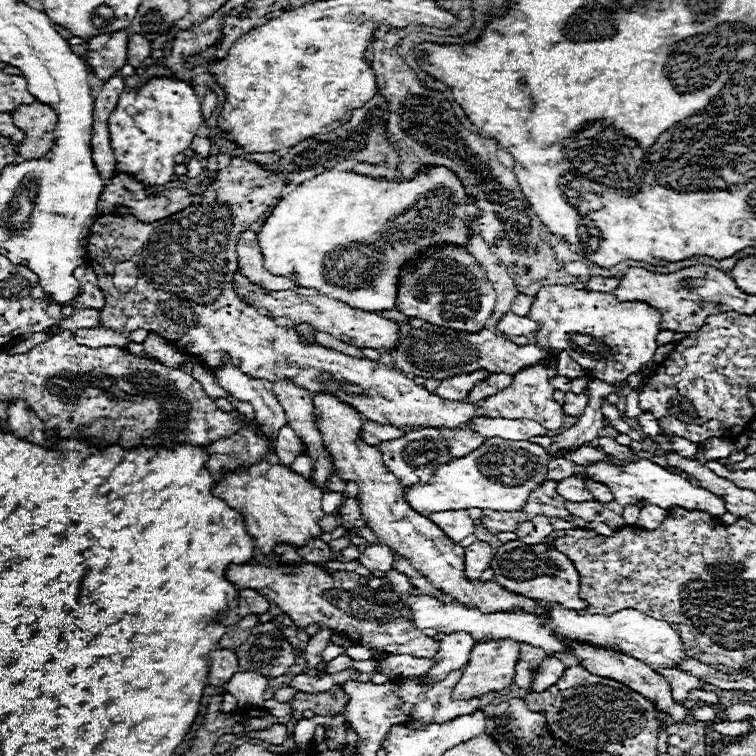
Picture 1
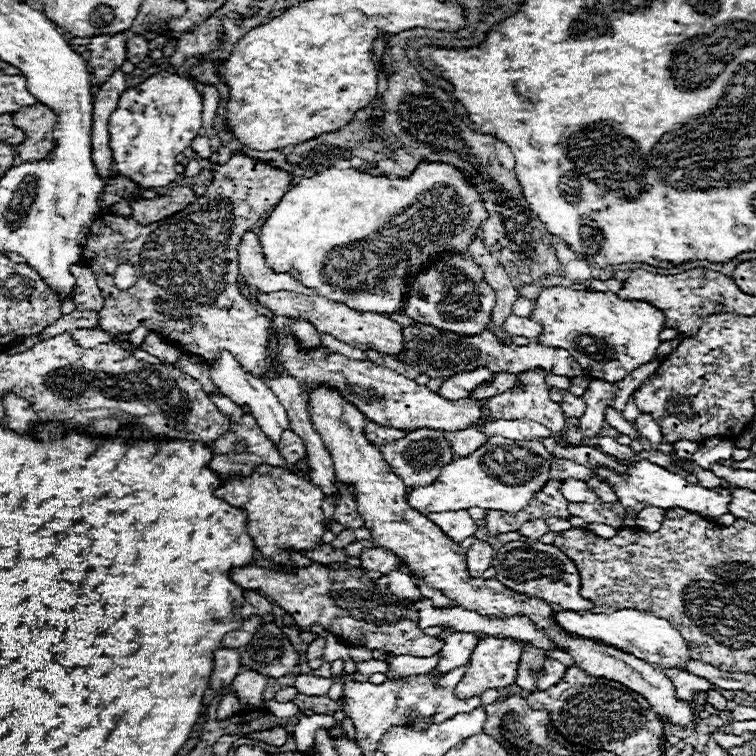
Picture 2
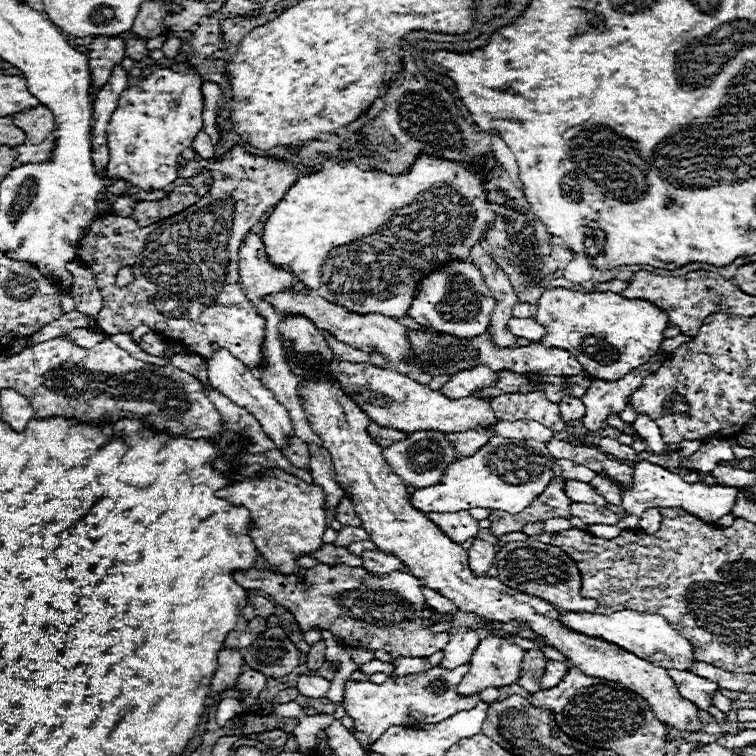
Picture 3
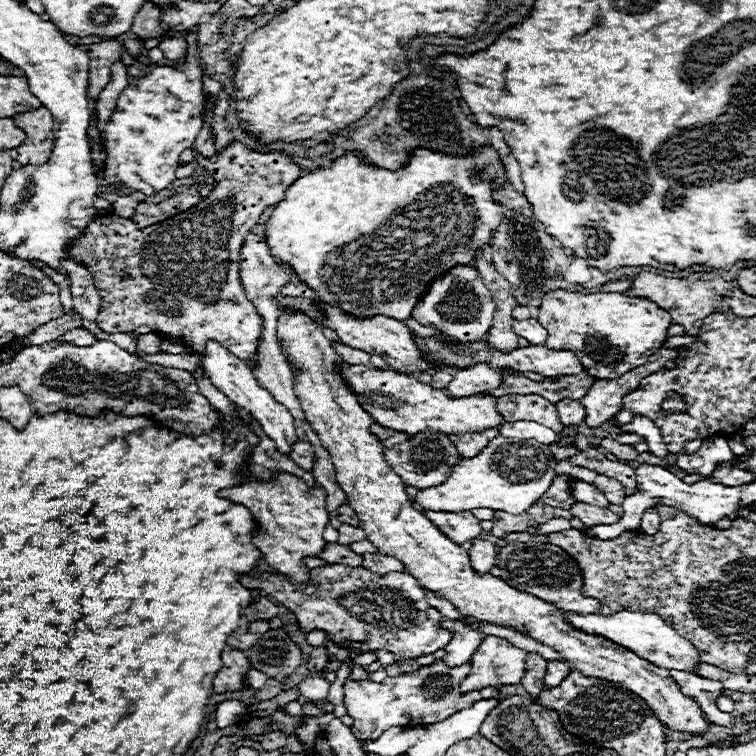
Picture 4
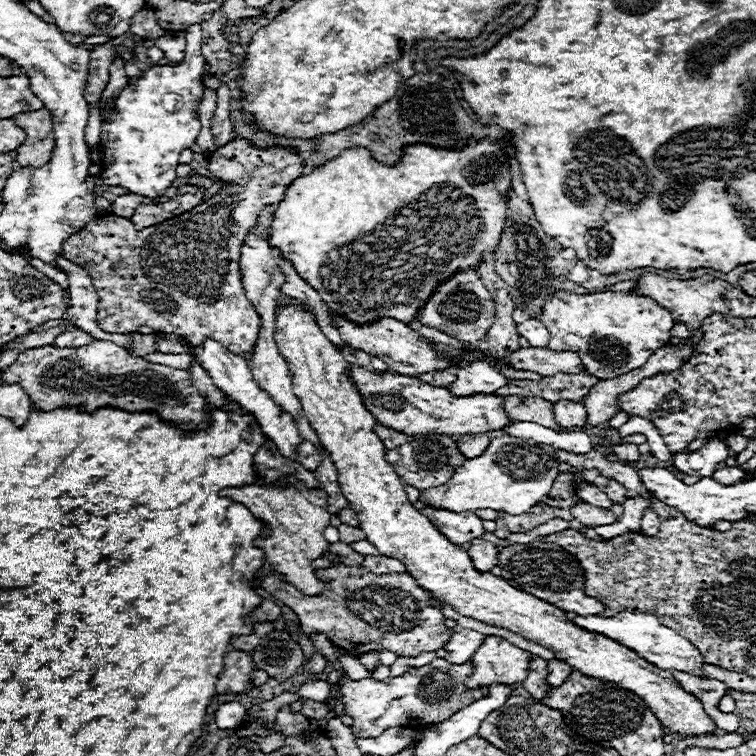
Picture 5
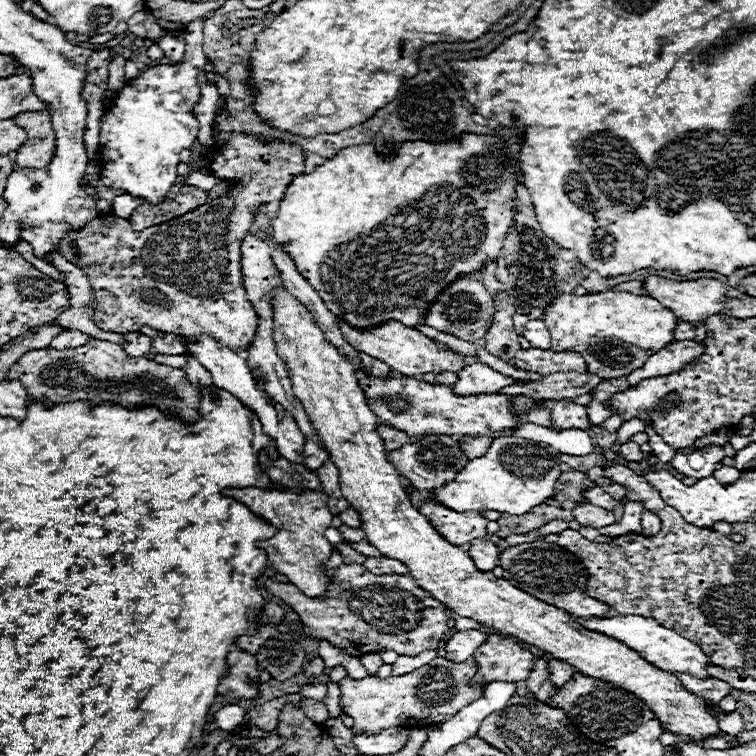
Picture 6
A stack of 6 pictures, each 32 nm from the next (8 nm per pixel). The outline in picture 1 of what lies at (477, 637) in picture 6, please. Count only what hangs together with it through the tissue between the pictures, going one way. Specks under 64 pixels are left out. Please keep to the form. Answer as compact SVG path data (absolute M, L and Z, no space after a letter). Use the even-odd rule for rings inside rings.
M452 632L452 634L444 634L440 644L442 648L436 654L434 668L424 674L430 682L442 680L442 676L446 676L448 672L464 668L470 660L470 652L476 640L466 632Z

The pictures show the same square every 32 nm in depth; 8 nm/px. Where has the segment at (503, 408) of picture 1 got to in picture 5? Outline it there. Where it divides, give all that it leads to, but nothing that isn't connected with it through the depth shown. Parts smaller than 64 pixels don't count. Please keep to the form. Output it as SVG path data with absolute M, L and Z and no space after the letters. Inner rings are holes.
M506 396L506 410L510 416L514 416L514 420L546 424L546 428L560 430L560 426L554 422L552 404L544 398L524 398L522 402L520 396Z

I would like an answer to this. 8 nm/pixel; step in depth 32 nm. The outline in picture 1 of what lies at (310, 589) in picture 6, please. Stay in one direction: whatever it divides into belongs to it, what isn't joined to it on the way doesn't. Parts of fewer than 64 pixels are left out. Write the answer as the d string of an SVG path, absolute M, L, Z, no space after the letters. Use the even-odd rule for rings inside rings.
M262 460L246 472L230 472L214 486L212 494L230 504L230 508L244 514L246 532L254 538L256 546L266 556L274 554L276 544L308 546L312 538L322 536L322 528L318 524L324 518L324 512L320 508L322 490L286 466L268 464Z

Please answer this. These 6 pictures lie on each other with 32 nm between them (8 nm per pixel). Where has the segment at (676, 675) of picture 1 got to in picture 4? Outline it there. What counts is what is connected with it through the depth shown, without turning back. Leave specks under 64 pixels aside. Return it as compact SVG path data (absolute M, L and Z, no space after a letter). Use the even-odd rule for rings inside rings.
M680 670L670 672L670 676L674 676L676 684L682 688L682 692L686 692L686 696L694 696L694 700L700 702L702 710L706 712L706 716L710 716L714 720L714 724L734 728L736 718L732 714L720 712L716 708L716 698L724 690L724 686L718 684L718 680L706 680L702 676L696 676L690 672L680 672Z

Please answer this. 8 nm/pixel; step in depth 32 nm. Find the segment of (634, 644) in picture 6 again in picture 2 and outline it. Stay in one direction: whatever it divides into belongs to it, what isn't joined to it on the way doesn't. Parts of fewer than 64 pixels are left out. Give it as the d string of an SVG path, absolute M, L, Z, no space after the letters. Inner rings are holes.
M556 610L558 624L576 636L586 636L590 640L602 640L606 644L614 644L616 648L622 648L626 652L632 652L634 656L646 660L648 664L654 664L656 668L686 668L692 660L688 642L680 636L678 630L672 628L672 624L664 618L638 612L638 610L618 610L614 614L592 614L592 612L572 612L572 610Z

